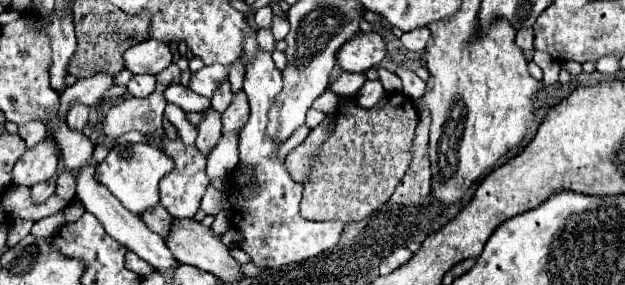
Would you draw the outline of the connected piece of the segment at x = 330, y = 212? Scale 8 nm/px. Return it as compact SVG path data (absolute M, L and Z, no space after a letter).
M401 92L381 98L373 108L363 108L353 98L343 100L335 110L333 132L319 148L309 180L303 184L303 218L353 222L379 210L411 164L415 126L417 110Z

